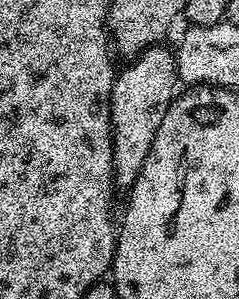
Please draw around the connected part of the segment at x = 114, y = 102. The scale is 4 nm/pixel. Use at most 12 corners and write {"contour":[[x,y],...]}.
{"contour":[[173,49],[114,76],[114,184],[134,185],[179,89]]}

